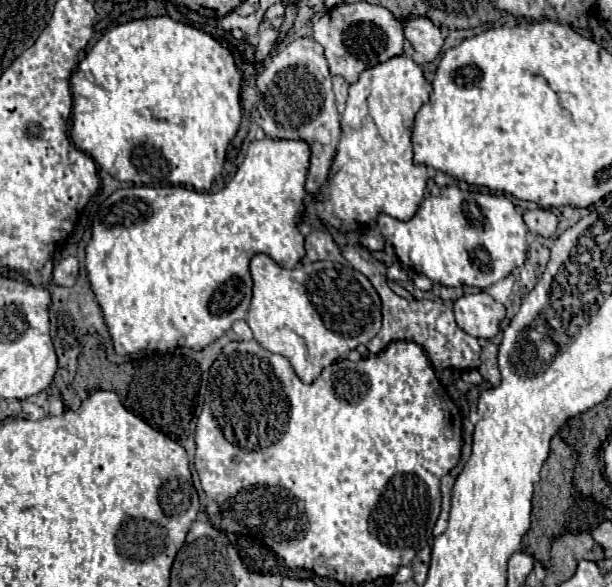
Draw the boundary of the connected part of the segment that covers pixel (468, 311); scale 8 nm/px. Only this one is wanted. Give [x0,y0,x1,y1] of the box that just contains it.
[454,292,506,338]

